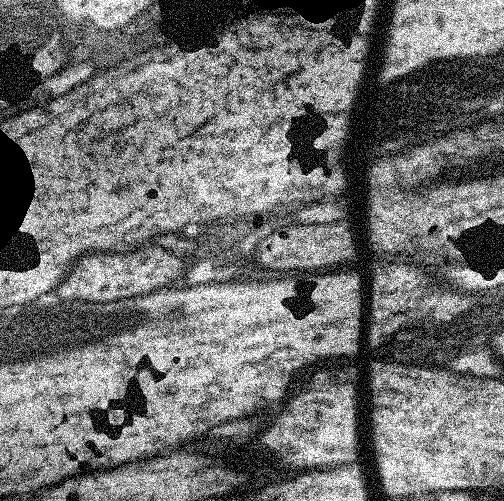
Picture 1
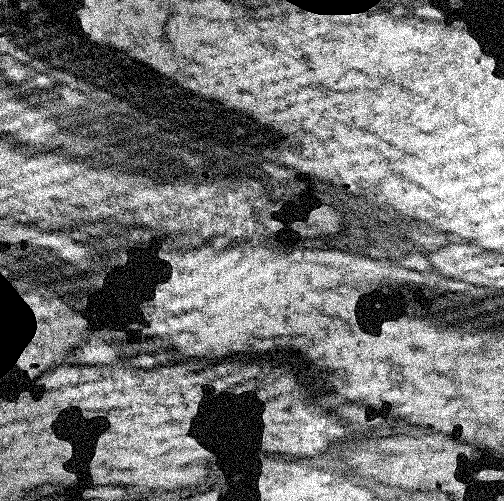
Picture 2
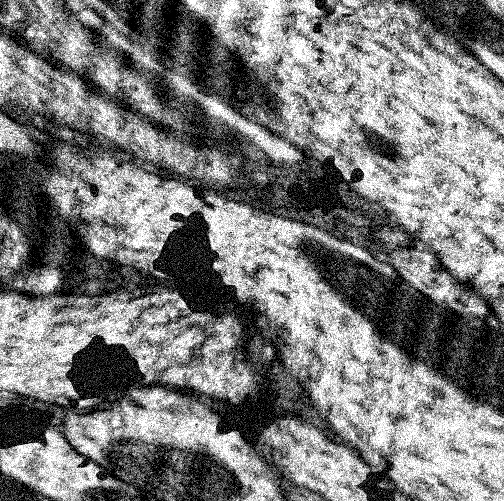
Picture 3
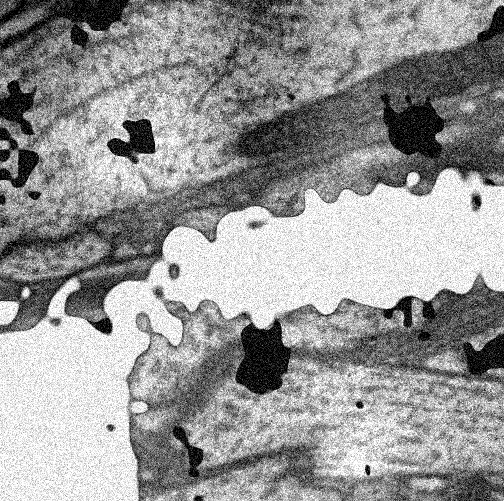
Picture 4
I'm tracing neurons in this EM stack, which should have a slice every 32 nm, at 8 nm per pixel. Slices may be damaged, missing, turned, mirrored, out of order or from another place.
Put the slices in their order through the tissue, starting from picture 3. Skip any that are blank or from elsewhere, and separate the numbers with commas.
3, 2, 4, 1

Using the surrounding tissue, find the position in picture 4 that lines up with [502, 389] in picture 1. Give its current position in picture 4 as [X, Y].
[464, 383]

